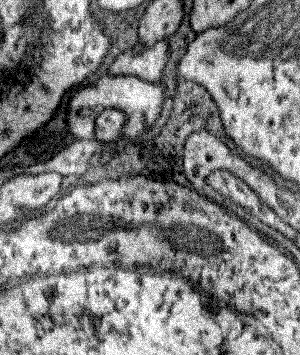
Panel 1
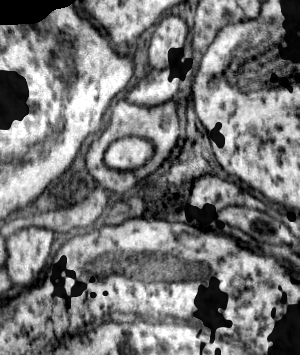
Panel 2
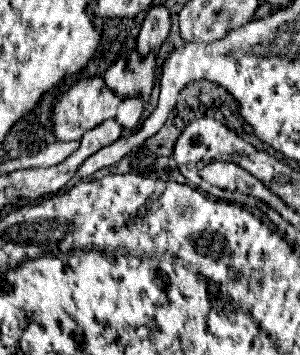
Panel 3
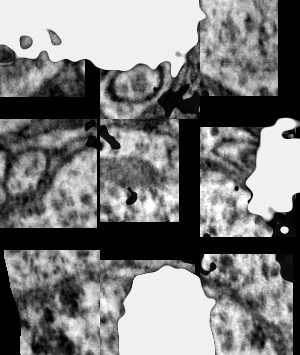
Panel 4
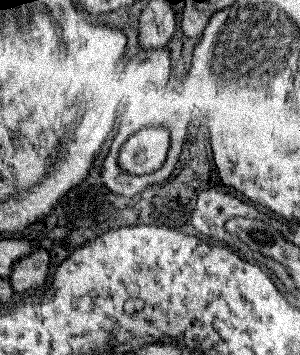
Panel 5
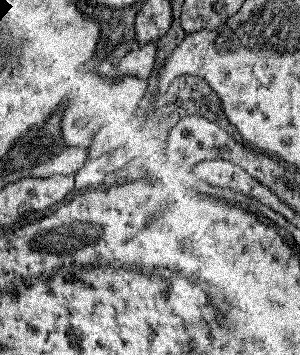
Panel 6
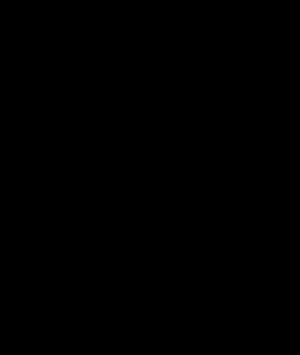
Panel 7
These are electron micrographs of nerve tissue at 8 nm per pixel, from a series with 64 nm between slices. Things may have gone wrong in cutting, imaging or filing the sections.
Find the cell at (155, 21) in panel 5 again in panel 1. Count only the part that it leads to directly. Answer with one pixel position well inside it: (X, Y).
(164, 15)

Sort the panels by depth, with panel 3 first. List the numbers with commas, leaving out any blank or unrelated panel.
3, 6, 1, 2, 4, 5

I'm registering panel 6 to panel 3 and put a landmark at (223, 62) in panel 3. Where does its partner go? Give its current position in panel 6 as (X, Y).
(217, 54)

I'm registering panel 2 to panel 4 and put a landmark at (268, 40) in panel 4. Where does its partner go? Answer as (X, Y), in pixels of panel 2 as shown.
(284, 134)

